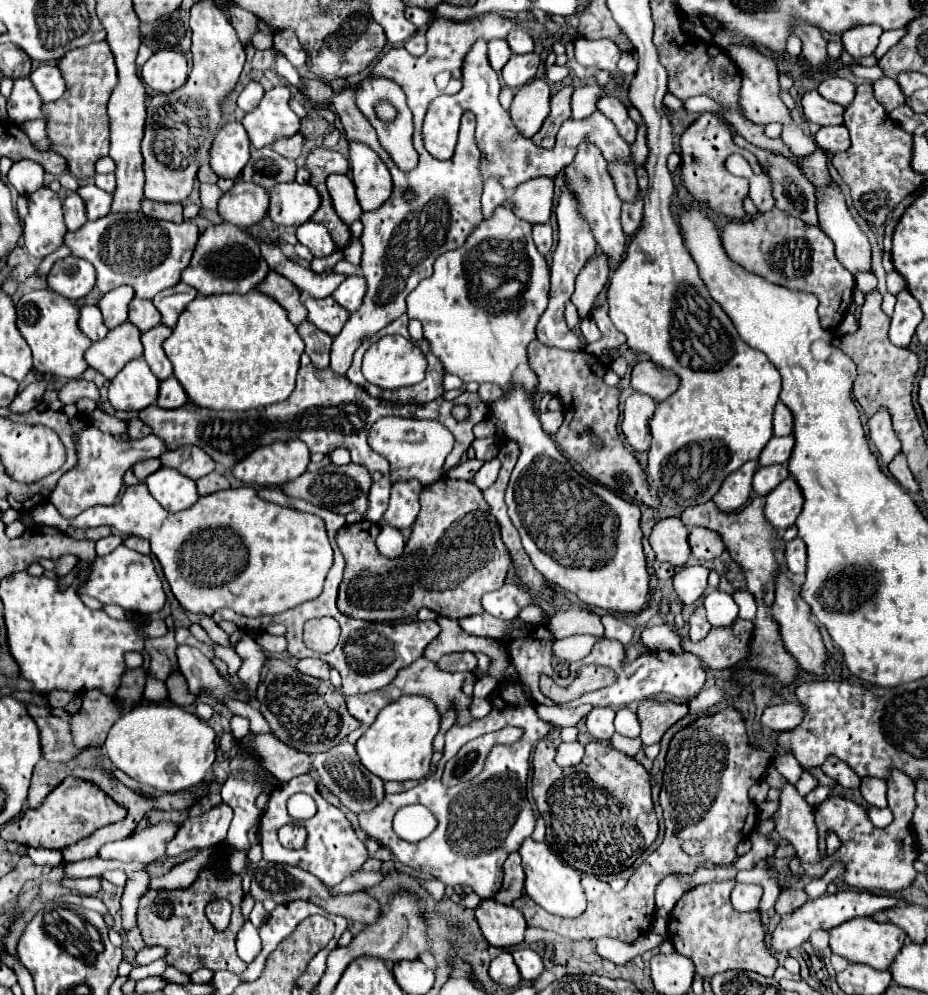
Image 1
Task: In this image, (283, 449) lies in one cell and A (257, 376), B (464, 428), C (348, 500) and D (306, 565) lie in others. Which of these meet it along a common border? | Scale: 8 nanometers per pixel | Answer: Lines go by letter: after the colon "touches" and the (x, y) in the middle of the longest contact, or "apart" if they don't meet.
A: apart
B: touches (272, 443)
C: touches (292, 479)
D: touches (249, 484)

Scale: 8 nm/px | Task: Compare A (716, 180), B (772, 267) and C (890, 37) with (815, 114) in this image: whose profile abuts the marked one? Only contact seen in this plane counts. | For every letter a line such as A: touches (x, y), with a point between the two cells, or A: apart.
A: apart
B: apart
C: apart

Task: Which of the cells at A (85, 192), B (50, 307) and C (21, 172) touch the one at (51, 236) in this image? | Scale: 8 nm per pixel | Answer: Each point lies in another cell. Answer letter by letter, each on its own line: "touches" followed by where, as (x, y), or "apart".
A: apart
B: apart
C: touches (35, 192)

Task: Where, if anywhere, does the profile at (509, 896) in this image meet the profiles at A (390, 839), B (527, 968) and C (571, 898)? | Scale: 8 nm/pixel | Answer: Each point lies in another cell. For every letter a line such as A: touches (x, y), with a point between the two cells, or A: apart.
A: touches (503, 872)
B: apart
C: touches (523, 871)

